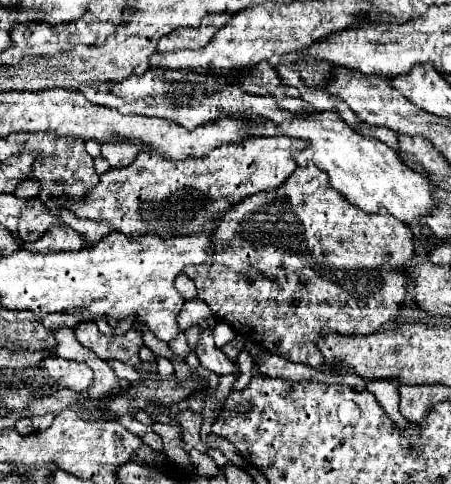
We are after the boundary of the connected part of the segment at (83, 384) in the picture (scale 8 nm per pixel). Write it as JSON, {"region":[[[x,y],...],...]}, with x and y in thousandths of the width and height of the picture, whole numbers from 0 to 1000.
{"region":[[[109,736],[95,744],[95,756],[109,764],[113,781],[162,810],[188,810],[206,789],[206,764],[193,752],[157,748],[131,736]]]}

